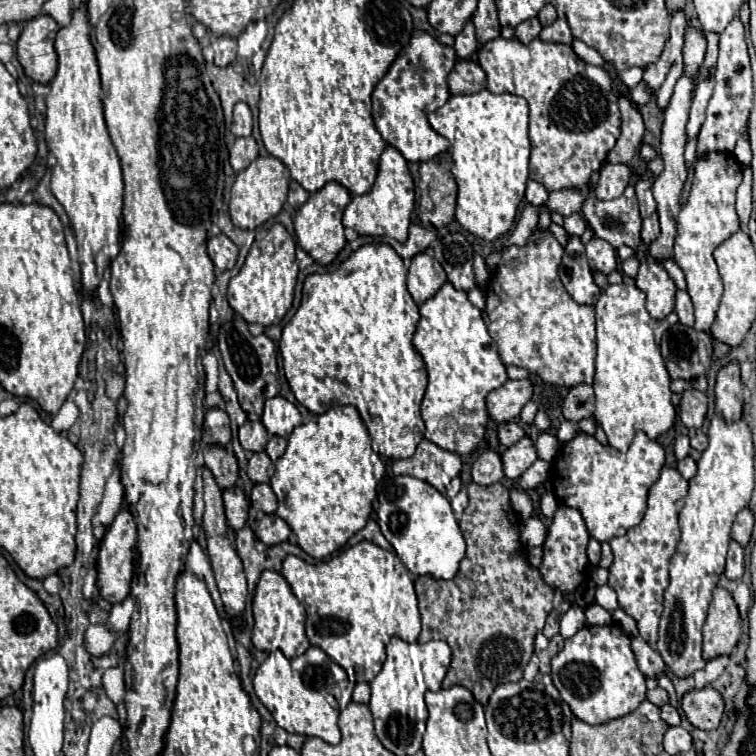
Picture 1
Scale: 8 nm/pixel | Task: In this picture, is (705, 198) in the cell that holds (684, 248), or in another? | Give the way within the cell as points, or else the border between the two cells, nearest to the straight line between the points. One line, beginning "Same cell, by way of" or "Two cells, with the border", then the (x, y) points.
Same cell, by way of (697, 243)

